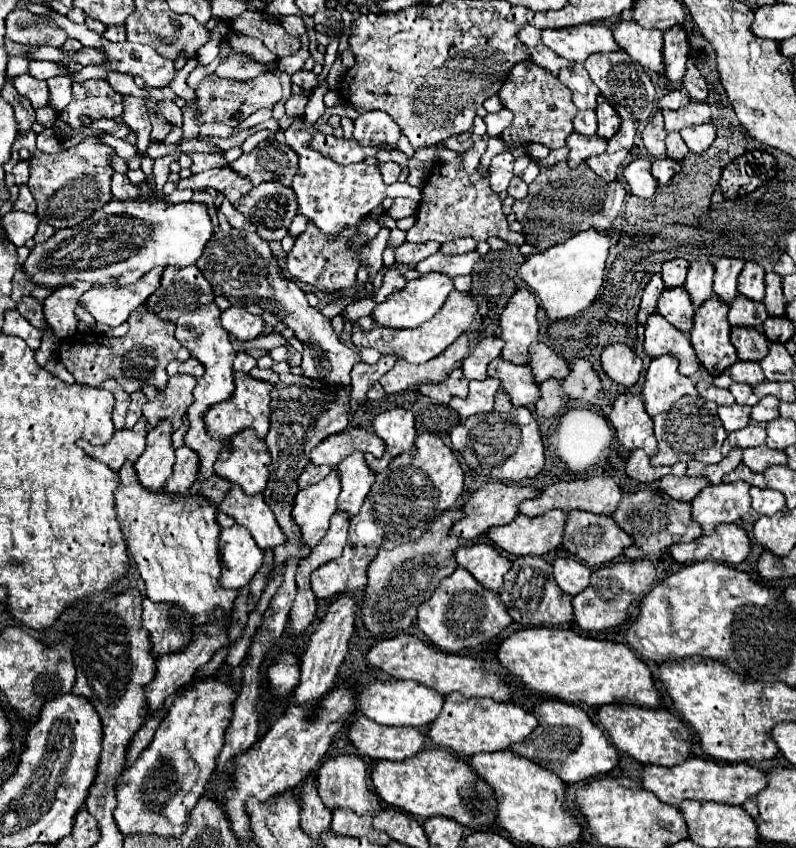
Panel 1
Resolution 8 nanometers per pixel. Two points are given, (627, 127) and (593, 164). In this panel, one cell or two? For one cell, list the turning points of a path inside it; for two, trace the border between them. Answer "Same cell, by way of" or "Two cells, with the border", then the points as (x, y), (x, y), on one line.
Two cells, with the border (605, 152), (608, 154), (613, 154), (619, 152), (620, 150), (630, 150)

